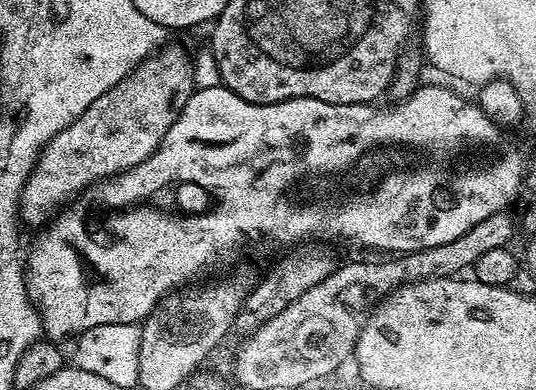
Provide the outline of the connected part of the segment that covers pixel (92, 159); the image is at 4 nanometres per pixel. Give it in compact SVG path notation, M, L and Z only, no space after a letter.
M164 45L158 52L144 58L143 63L135 71L127 74L125 80L121 80L121 84L113 84L113 88L109 88L105 96L97 96L97 100L93 100L93 104L85 108L80 118L73 120L69 128L53 136L51 143L39 155L39 163L23 189L21 206L26 213L28 210L29 213L46 219L54 215L57 208L62 207L87 186L98 183L100 178L111 178L114 174L145 162L148 156L159 147L165 132L173 128L173 120L177 120L189 96L197 89L192 55L190 53L187 55L179 46L171 45Z

